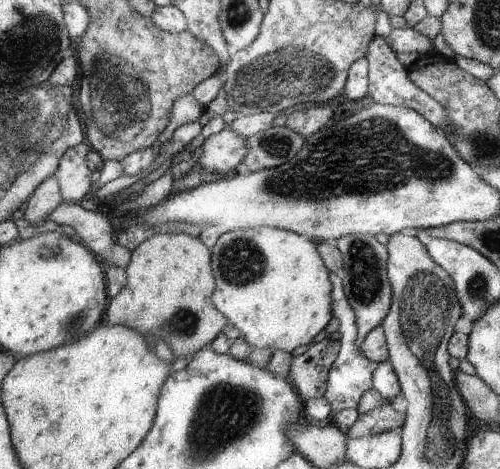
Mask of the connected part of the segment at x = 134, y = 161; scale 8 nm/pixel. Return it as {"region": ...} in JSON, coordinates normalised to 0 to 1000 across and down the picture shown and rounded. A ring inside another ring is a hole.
{"region":[[[380,200],[380,205],[360,205],[360,209],[352,213],[348,230],[344,230],[340,264],[336,264],[336,269],[328,273],[328,281],[316,290],[316,299],[312,299],[312,307],[308,307],[308,320],[292,316],[292,320],[268,324],[268,328],[260,328],[256,337],[248,337],[248,341],[240,345],[240,350],[248,354],[252,375],[268,375],[268,371],[280,371],[284,362],[292,362],[292,358],[312,341],[316,320],[320,320],[320,311],[328,307],[328,299],[336,299],[340,286],[344,286],[360,264],[400,256],[400,243],[408,243],[408,239],[404,239],[404,230],[396,226],[396,217],[384,209],[384,200]]]}

